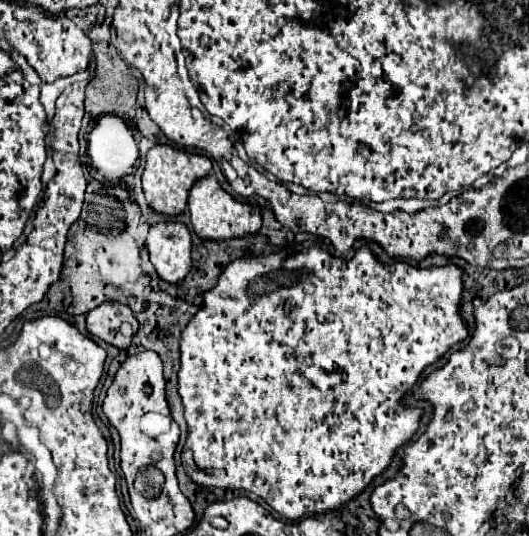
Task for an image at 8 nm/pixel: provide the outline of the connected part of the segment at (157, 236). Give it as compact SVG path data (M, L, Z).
M160 222L152 226L146 248L158 276L168 284L182 282L192 268L192 238L188 228L180 222Z

